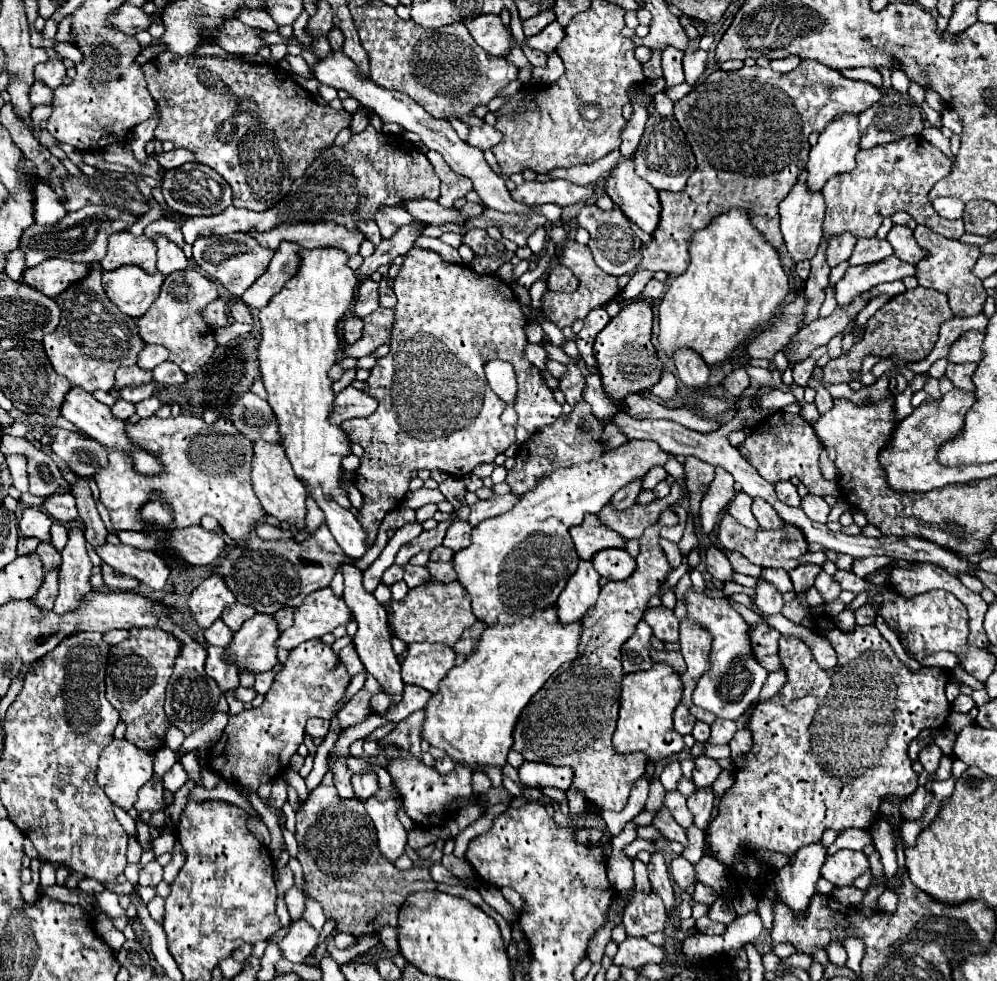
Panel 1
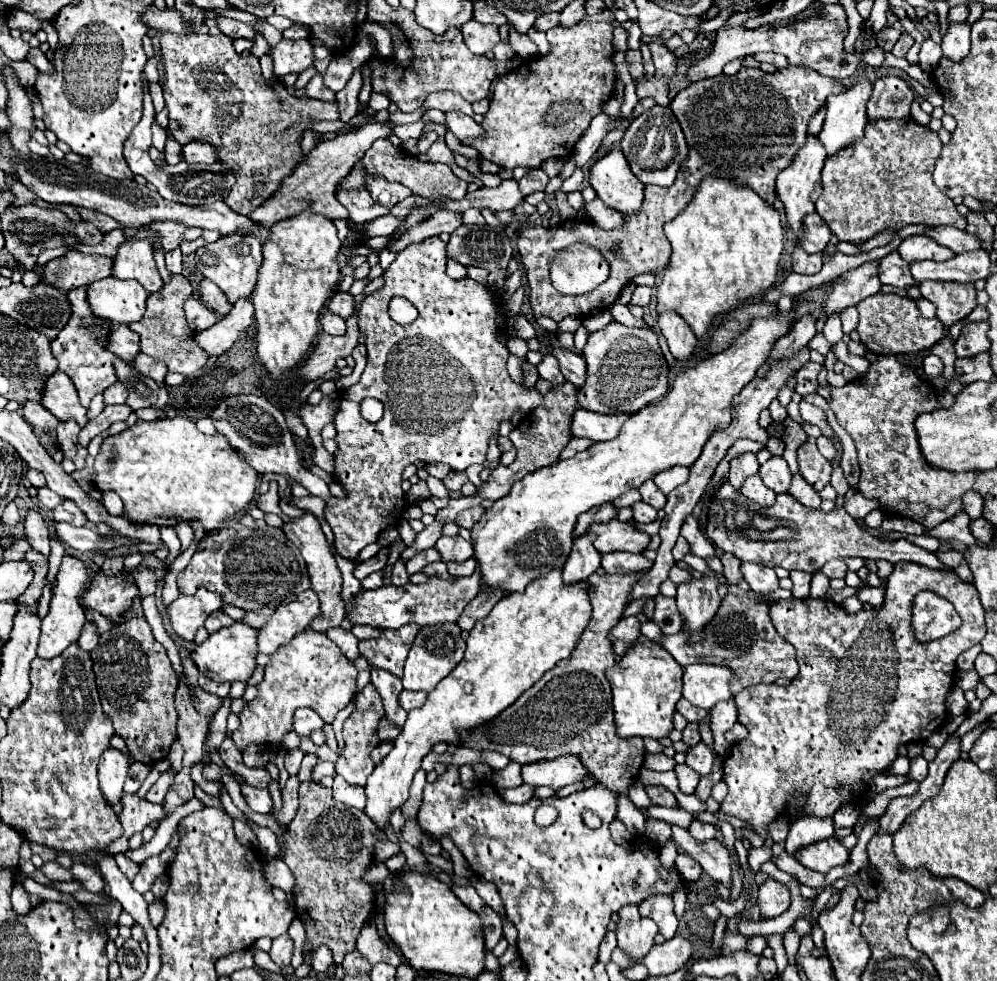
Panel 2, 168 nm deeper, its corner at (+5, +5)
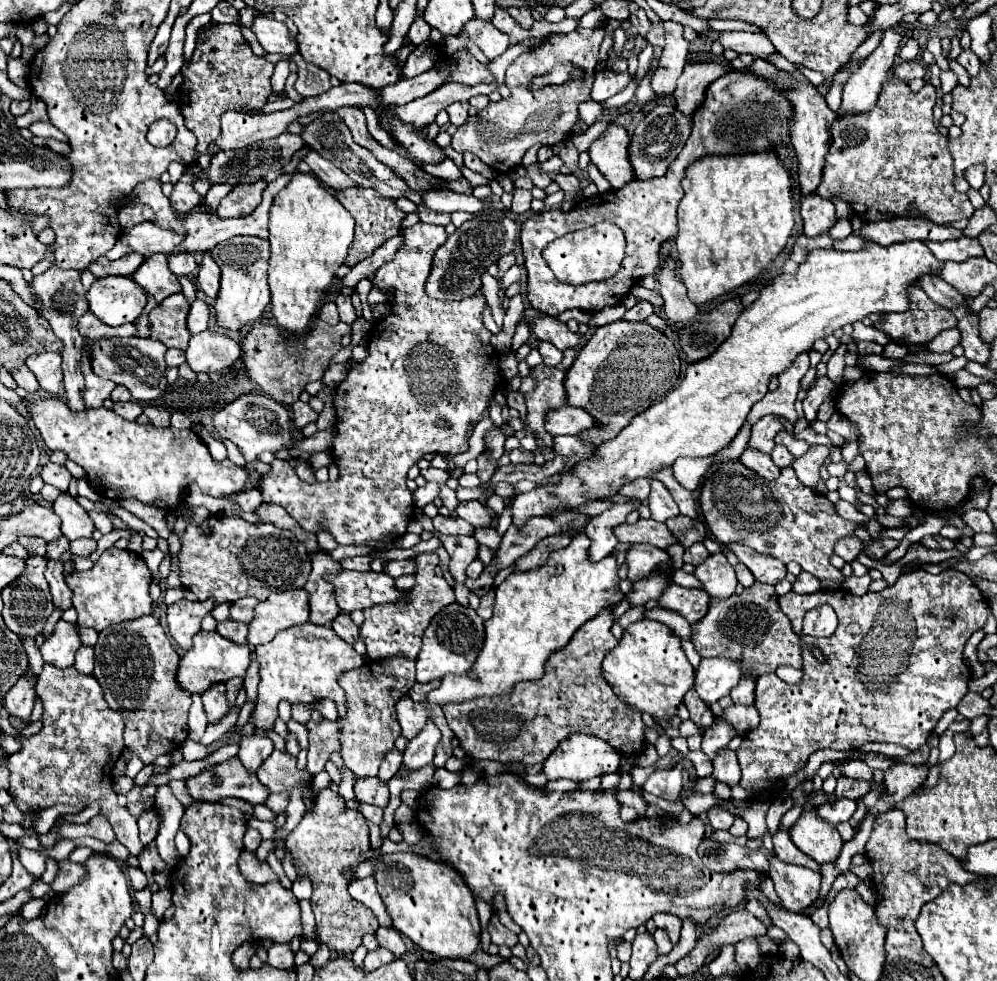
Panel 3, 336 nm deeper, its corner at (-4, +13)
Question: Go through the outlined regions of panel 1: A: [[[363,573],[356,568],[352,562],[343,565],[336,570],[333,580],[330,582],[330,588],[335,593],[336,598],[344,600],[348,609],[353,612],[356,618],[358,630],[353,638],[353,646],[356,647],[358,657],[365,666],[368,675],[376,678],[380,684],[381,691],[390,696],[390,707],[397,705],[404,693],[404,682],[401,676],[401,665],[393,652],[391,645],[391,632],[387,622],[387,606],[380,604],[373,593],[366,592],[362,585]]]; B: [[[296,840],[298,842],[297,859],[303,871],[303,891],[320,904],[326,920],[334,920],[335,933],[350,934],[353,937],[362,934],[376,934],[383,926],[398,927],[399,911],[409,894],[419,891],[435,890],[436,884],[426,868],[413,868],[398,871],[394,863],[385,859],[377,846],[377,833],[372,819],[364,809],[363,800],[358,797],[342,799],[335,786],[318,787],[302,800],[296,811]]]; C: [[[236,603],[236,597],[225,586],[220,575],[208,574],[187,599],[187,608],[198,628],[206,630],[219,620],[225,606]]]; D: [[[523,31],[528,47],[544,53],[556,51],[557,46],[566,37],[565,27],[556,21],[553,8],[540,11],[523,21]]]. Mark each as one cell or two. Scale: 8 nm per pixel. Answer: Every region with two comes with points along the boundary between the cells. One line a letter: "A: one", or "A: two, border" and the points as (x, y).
A: two, border (340, 568), (344, 580), (343, 598)
B: one
C: one
D: two, border (555, 21), (551, 21), (540, 31), (526, 39)

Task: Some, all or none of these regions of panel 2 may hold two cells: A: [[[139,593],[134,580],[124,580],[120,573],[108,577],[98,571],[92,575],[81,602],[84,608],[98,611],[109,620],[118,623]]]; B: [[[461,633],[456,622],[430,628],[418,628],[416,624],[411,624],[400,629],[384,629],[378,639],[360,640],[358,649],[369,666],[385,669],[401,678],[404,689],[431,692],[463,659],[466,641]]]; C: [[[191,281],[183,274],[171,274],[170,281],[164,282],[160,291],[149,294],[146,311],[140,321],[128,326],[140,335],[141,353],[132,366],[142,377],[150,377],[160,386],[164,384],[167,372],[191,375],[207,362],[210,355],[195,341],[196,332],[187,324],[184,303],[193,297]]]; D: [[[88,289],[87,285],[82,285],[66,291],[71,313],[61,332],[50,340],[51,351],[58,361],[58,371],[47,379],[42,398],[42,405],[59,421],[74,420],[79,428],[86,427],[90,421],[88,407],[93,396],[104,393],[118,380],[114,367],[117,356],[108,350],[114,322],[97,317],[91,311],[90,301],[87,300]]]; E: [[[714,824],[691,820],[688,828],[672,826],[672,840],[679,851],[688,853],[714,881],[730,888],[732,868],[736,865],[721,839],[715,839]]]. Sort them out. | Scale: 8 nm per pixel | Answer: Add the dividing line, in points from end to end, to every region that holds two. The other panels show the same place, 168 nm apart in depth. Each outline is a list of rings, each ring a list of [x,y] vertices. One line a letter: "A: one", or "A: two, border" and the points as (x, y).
A: one
B: two, border (420, 628), (414, 636), (406, 656), (401, 678)
C: two, border (142, 352), (160, 361), (168, 371)
D: two, border (58, 370), (67, 375), (76, 389), (78, 400), (87, 408)
E: two, border (688, 828), (687, 830), (697, 840), (703, 841), (714, 838)

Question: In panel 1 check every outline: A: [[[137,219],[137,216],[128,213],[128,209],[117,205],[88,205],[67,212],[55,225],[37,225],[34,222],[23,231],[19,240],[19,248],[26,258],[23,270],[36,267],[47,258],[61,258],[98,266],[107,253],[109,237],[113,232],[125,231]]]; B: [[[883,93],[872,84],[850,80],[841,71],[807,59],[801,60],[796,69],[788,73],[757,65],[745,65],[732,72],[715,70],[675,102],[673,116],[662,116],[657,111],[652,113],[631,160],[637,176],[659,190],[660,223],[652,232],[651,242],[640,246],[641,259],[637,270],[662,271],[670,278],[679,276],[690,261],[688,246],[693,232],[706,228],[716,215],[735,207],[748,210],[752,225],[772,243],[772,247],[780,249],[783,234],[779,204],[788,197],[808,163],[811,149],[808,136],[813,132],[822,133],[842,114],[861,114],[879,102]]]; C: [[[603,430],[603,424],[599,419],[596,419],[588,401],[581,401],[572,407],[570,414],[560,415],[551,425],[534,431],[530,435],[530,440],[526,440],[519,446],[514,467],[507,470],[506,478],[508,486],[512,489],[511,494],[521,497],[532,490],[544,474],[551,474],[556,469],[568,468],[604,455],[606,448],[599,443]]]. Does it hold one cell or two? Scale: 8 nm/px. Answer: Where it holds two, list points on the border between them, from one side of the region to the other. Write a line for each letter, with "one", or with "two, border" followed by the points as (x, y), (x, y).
A: one
B: two, border (673, 116), (689, 143), (695, 158), (695, 167), (681, 190), (659, 191)
C: one

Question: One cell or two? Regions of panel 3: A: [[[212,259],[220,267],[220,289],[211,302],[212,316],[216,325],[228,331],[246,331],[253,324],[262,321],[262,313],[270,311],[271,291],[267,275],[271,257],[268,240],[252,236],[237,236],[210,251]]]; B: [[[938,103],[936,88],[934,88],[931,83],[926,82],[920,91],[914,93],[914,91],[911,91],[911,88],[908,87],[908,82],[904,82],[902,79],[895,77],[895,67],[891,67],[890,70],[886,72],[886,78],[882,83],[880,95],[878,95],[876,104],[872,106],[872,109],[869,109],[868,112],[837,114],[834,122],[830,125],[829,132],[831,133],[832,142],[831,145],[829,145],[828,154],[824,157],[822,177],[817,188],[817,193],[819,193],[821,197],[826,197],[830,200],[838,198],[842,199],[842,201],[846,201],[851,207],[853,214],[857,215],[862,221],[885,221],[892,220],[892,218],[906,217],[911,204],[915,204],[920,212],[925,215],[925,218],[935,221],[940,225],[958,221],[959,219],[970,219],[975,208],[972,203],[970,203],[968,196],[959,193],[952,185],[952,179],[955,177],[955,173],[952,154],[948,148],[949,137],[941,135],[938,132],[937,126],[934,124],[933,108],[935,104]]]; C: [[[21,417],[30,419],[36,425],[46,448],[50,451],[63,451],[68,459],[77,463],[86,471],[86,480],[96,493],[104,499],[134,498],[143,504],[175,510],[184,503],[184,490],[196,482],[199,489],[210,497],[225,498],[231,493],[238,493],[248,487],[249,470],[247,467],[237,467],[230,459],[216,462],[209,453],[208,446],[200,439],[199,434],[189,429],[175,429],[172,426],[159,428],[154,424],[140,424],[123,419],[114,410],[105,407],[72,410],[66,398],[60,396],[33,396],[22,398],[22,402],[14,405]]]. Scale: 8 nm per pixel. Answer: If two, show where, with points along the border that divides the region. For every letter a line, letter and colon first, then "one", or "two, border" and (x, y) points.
A: one
B: one
C: one

